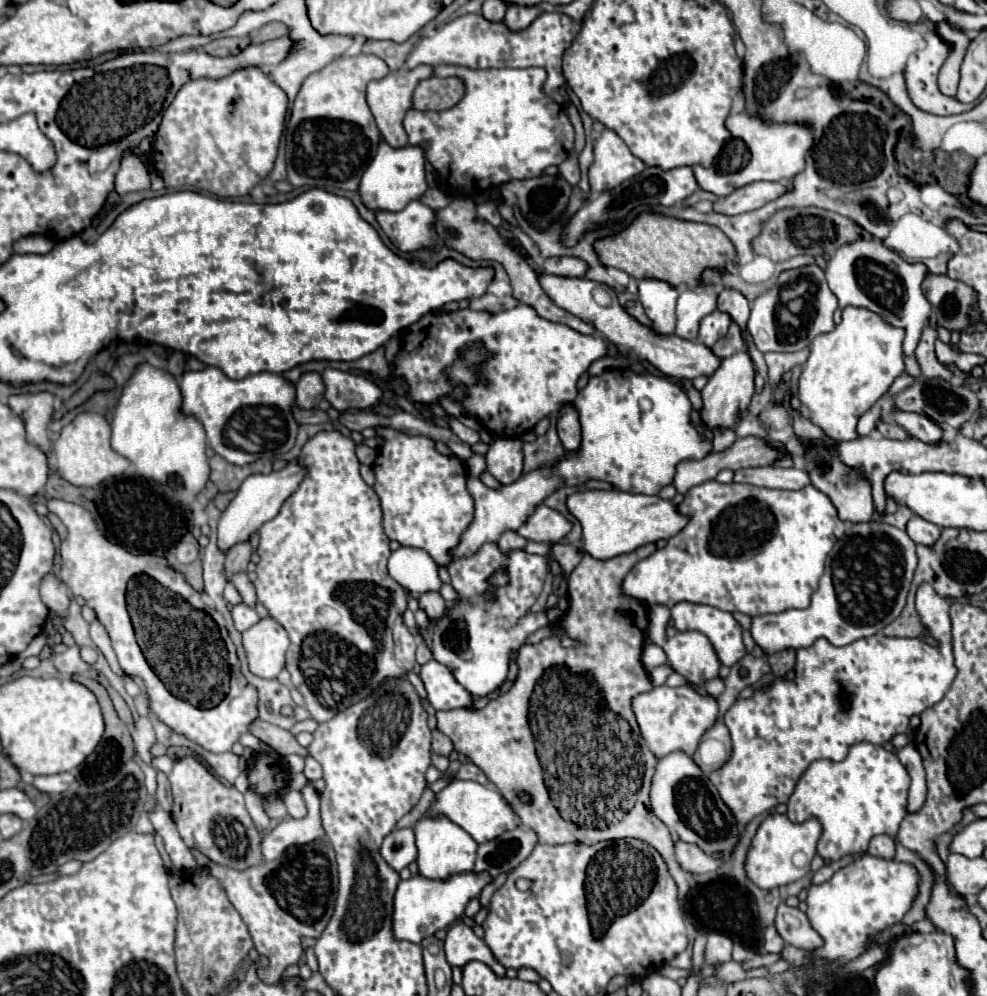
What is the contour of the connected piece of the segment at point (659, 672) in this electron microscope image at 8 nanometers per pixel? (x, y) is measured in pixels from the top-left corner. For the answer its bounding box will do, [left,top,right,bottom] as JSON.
[649,665,671,685]

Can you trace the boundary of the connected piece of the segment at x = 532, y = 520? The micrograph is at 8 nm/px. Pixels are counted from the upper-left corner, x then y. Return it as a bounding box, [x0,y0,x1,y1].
[519,505,571,543]

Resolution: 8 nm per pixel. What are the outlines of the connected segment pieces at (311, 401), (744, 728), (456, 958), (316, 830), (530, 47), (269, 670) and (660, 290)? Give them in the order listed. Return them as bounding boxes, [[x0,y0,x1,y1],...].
[[297,373,325,409],[709,583,957,827],[445,919,507,977],[263,783,325,861],[405,13,581,95],[243,617,289,679],[639,279,679,335]]

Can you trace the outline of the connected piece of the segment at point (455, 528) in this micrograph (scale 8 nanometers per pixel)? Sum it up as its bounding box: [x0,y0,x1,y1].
[373,427,473,565]

